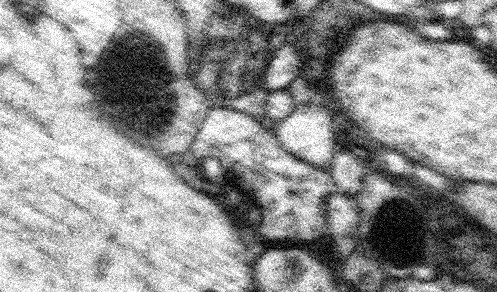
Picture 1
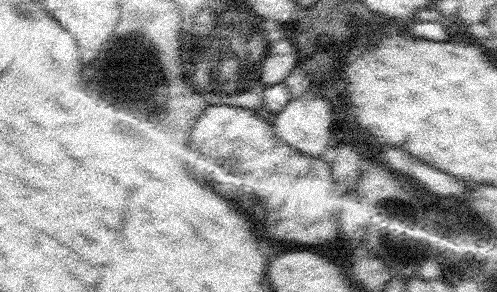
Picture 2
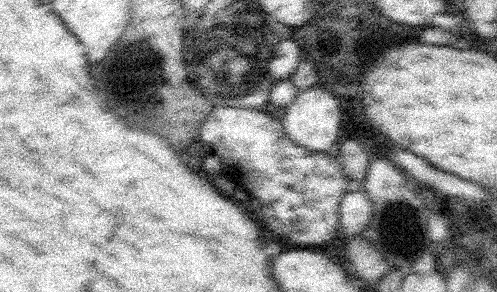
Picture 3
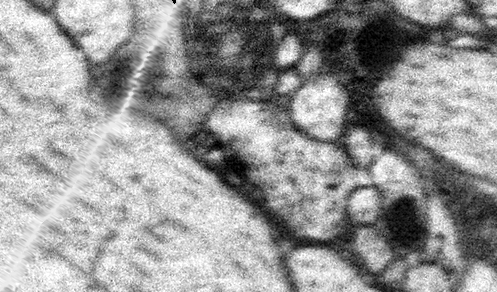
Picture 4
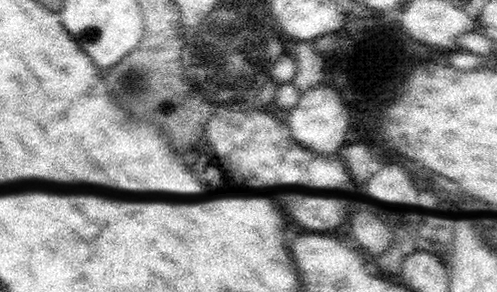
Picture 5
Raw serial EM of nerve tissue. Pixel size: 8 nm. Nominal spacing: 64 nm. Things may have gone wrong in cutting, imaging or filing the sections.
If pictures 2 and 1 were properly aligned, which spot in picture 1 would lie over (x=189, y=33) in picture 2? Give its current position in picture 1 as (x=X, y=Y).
(x=194, y=35)

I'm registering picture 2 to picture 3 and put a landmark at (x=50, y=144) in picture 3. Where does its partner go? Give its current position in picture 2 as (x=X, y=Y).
(x=55, y=146)

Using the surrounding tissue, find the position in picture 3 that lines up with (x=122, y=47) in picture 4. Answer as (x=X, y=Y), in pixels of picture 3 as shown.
(x=125, y=41)

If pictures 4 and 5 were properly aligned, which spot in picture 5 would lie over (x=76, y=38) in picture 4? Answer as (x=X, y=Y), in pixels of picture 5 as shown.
(x=79, y=42)

